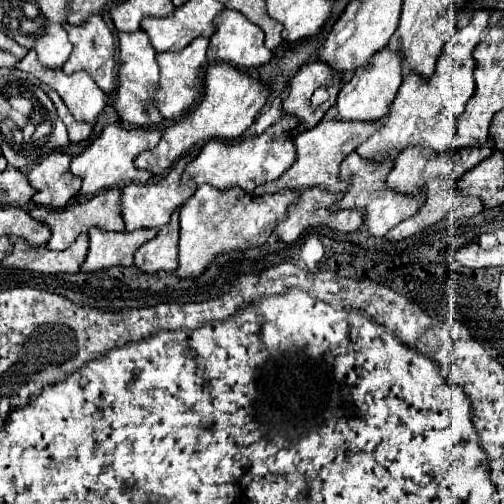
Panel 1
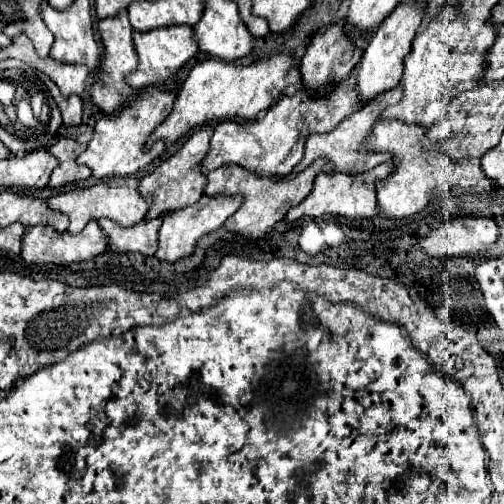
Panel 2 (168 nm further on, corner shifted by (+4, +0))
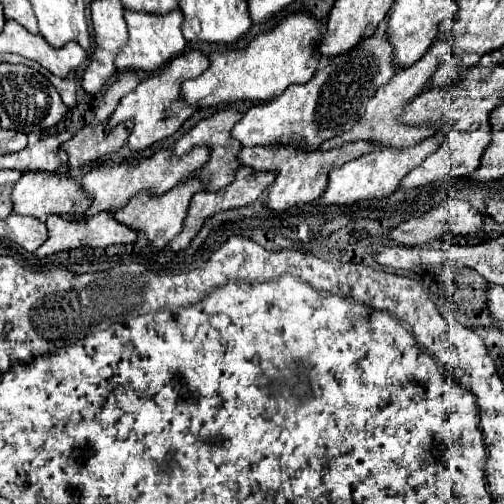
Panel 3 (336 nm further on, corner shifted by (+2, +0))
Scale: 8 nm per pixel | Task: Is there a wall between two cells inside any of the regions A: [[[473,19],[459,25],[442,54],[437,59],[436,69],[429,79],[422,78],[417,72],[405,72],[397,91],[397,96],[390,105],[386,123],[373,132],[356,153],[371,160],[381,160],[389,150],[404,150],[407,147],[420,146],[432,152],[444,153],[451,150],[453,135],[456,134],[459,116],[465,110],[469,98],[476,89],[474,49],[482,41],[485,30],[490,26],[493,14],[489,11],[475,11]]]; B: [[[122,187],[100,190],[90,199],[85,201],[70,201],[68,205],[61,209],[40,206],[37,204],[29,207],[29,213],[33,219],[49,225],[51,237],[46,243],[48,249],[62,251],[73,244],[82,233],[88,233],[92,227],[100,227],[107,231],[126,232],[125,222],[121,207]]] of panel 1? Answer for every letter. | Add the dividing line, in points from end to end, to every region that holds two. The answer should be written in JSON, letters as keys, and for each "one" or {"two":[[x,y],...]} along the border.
{"A":"one","B":"one"}

